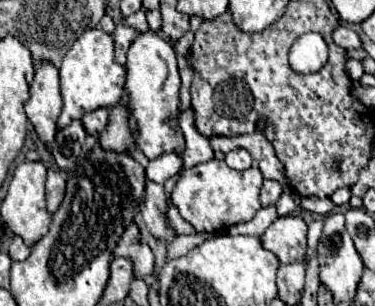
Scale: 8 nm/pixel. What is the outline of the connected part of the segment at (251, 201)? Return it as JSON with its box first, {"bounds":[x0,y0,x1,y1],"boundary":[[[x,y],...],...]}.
{"bounds":[171,159,263,231],"boundary":[[[211,159],[191,169],[185,169],[179,175],[171,201],[179,209],[183,219],[189,221],[197,231],[223,231],[227,227],[251,221],[255,217],[255,213],[261,209],[259,203],[261,185],[263,177],[257,165],[245,171],[235,171],[229,169],[225,161]]]}

